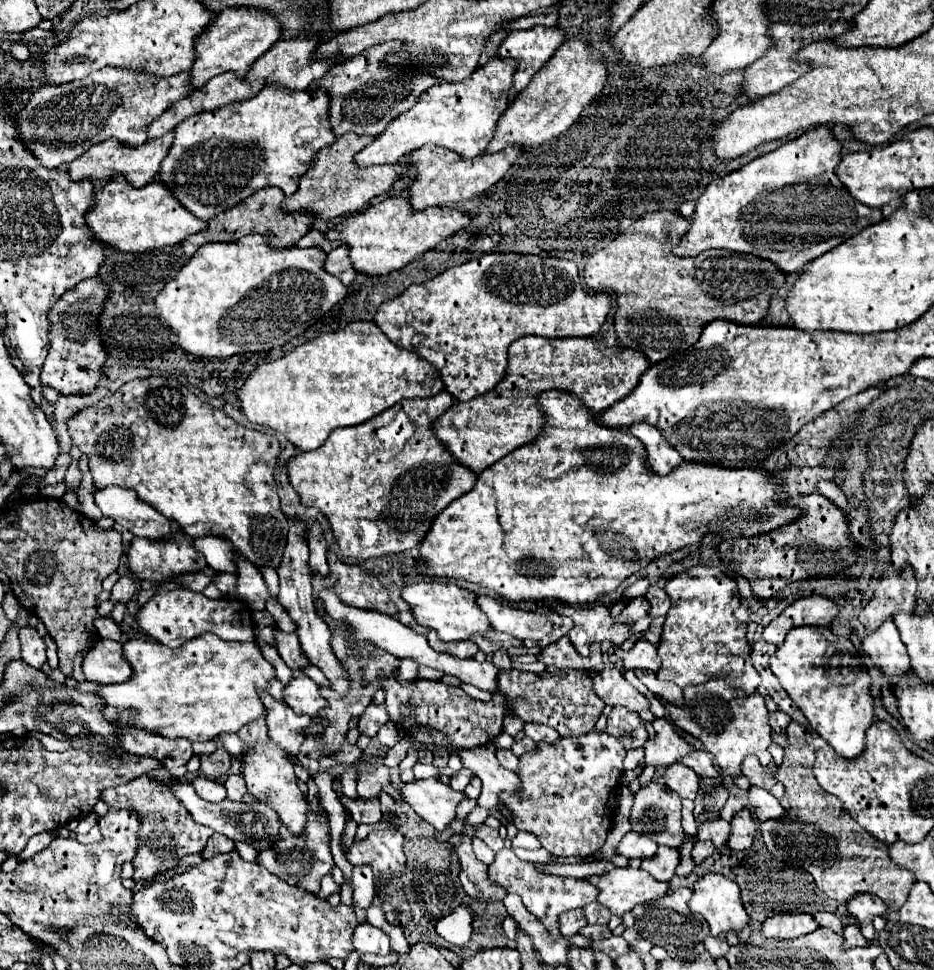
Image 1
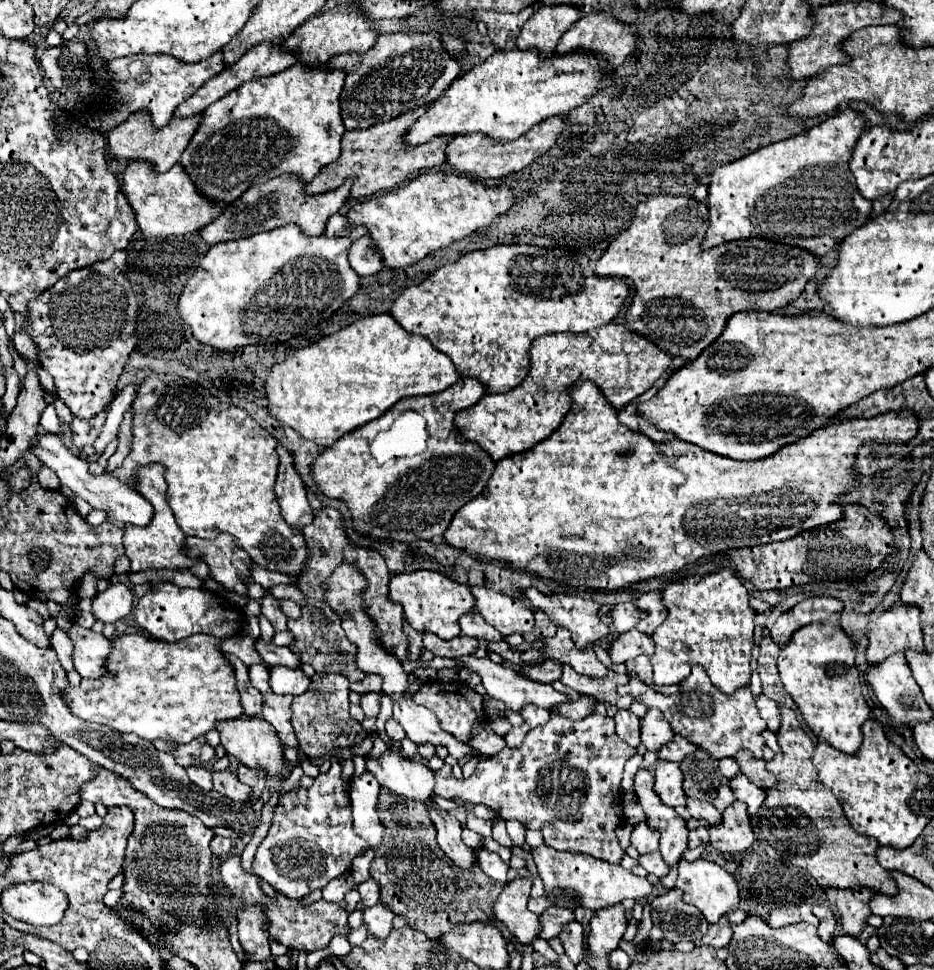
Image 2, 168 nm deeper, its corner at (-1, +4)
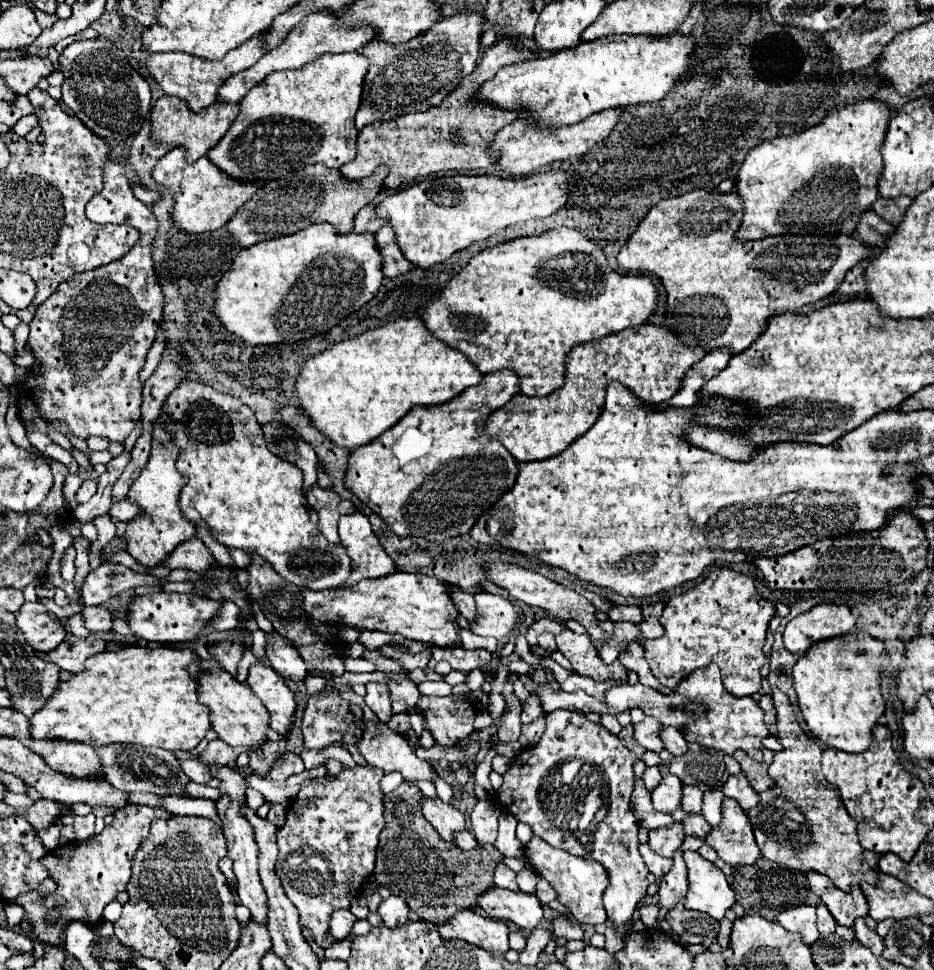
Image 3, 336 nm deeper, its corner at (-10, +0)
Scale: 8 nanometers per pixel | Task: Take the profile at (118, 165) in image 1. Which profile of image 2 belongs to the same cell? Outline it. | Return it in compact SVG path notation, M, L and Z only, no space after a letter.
M135 112L125 122L121 122L119 126L115 126L109 132L107 148L115 158L129 158L129 160L145 158L145 160L155 164L155 170L167 172L173 164L179 162L183 150L191 142L191 138L197 132L199 124L201 124L201 114L189 116L189 118L175 118L167 126L155 128L153 122L151 122L151 116L147 112Z

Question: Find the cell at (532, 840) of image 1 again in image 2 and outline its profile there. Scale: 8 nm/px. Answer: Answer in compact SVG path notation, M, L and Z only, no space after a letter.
M527 830L525 842L533 848L533 860L539 868L541 880L545 884L545 896L553 896L553 890L567 890L571 896L557 896L555 906L559 908L589 908L589 910L599 910L603 906L613 906L623 902L625 898L633 898L637 902L645 902L647 896L651 894L653 886L647 882L647 878L639 878L625 870L623 866L609 864L603 860L597 860L589 854L575 854L575 852L557 852L551 846L545 844L543 836L539 831Z

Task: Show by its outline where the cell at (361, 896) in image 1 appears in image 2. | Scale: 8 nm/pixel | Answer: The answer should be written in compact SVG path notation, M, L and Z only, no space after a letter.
M369 772L363 776L355 776L349 788L351 794L351 806L353 806L353 828L355 832L365 838L371 848L381 842L383 826L377 816L377 796L379 796L379 782Z

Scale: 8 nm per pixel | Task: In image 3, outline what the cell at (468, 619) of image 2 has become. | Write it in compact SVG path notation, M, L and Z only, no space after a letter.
M452 586L450 588L450 592L452 592L452 598L456 600L454 604L458 606L458 610L460 610L460 614L468 620L468 622L472 622L474 618L476 618L476 604L474 604L474 598L472 598L472 594L470 592L466 592L466 590L460 590L458 586Z

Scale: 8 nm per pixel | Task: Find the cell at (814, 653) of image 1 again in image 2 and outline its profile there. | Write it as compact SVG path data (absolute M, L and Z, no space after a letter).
M821 622L799 630L799 634L795 634L795 638L791 638L791 642L781 650L777 662L781 682L797 704L811 732L827 740L827 744L833 748L849 754L859 750L863 738L861 724L871 712L861 692L855 654L855 644L841 626Z

